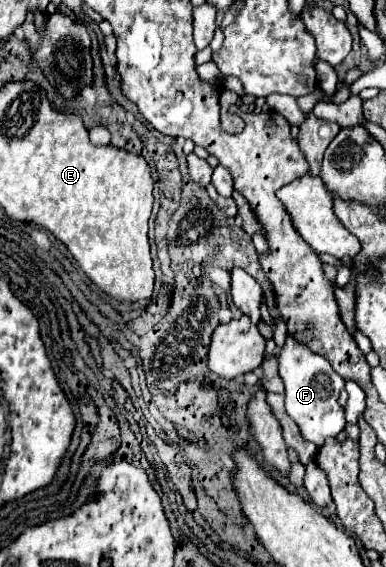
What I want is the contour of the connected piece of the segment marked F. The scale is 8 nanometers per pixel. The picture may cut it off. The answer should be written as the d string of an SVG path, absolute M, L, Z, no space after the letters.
M287 335L285 345L279 351L279 373L285 383L285 409L289 417L299 425L307 441L313 441L317 447L321 447L325 439L337 437L345 429L345 411L337 401L345 381L339 373L333 371L331 363L323 355L313 353L293 335Z

